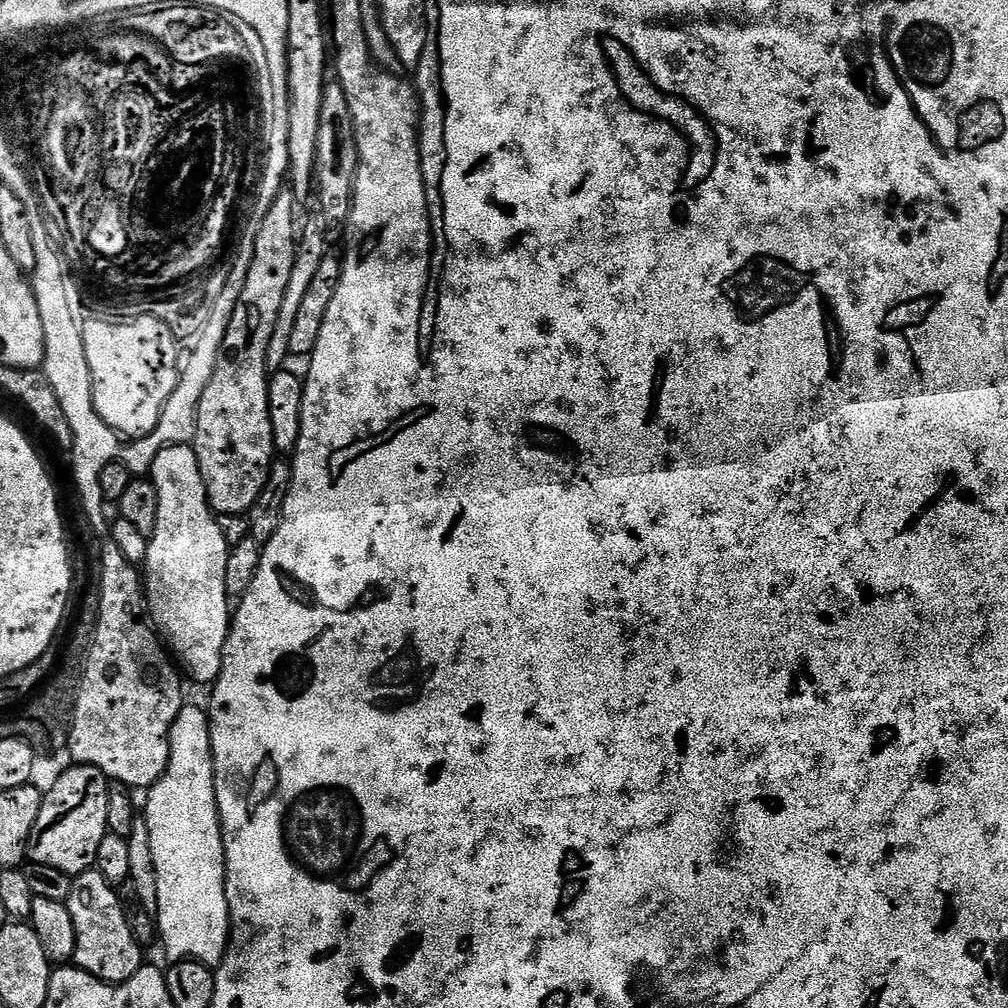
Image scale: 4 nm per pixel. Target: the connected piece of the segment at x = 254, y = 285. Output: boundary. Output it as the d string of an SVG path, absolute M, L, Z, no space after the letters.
M280 191L274 198L270 210L266 210L266 216L258 226L257 236L250 240L254 258L249 264L249 272L244 274L246 286L238 295L238 304L234 308L234 314L230 317L229 328L222 338L214 374L198 402L194 447L198 466L202 470L202 482L206 482L208 503L212 505L213 512L217 514L243 516L249 512L254 502L258 502L258 494L262 494L268 481L268 472L274 463L270 398L268 397L270 373L266 366L266 352L270 338L274 335L274 326L278 322L278 310L282 310L282 301L286 298L290 274L294 271L294 258L298 243L296 203L298 203L297 197L291 191Z

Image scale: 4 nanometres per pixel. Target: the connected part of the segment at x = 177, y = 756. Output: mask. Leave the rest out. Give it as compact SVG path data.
M185 706L181 708L178 718L174 718L174 726L170 730L168 741L170 742L170 758L166 770L160 781L147 789L148 801L145 802L144 808L142 804L142 819L150 834L150 850L154 854L154 870L158 882L158 906L154 913L155 919L158 921L158 936L159 939L160 936L164 939L164 948L168 951L169 961L196 960L199 964L219 966L224 960L224 951L228 948L228 903L224 889L224 843L220 833L220 815L216 809L216 783L214 782L214 762L212 761L212 743L210 742L207 711L203 707Z

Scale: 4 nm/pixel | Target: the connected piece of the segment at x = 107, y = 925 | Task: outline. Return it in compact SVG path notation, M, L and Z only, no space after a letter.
M89 870L73 879L66 901L76 931L75 967L106 984L126 982L142 966L142 946L134 938L125 905L120 905L120 896L116 892L119 891L106 882L100 872Z

